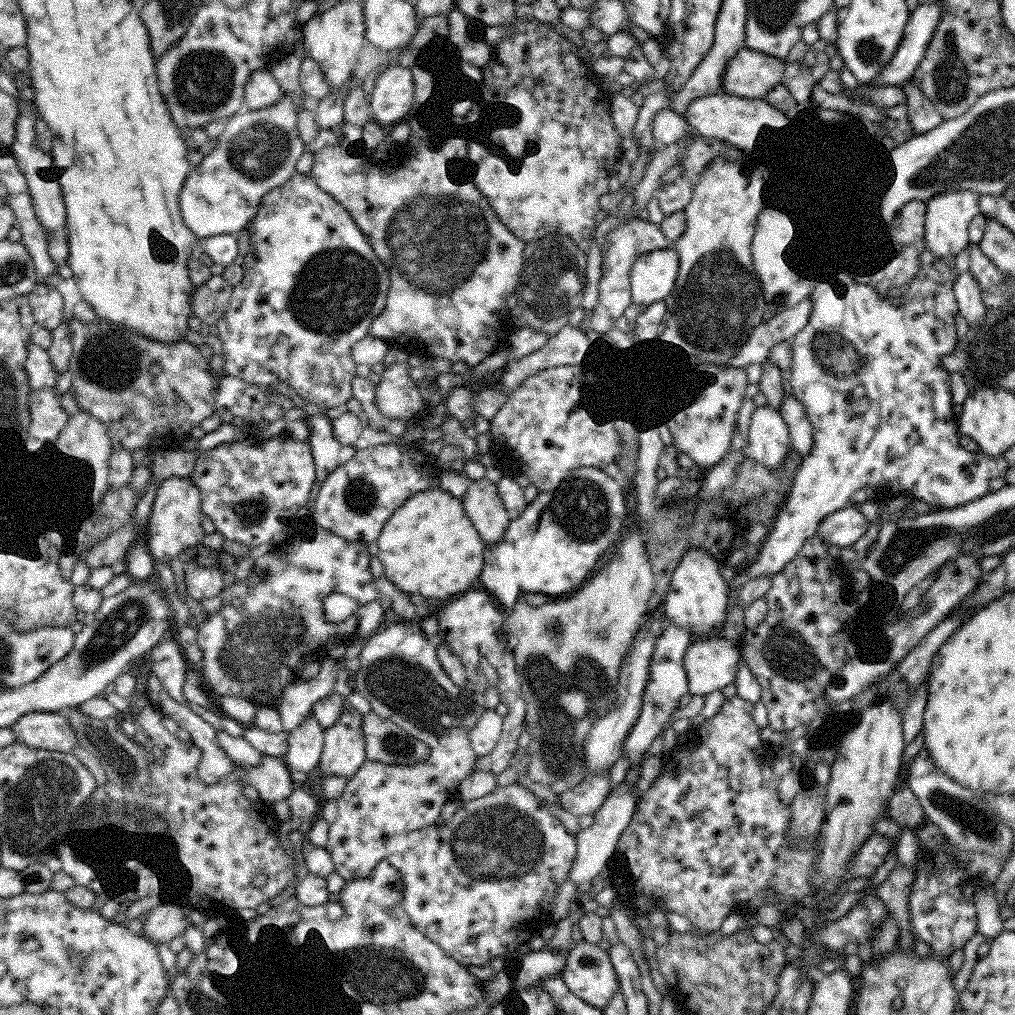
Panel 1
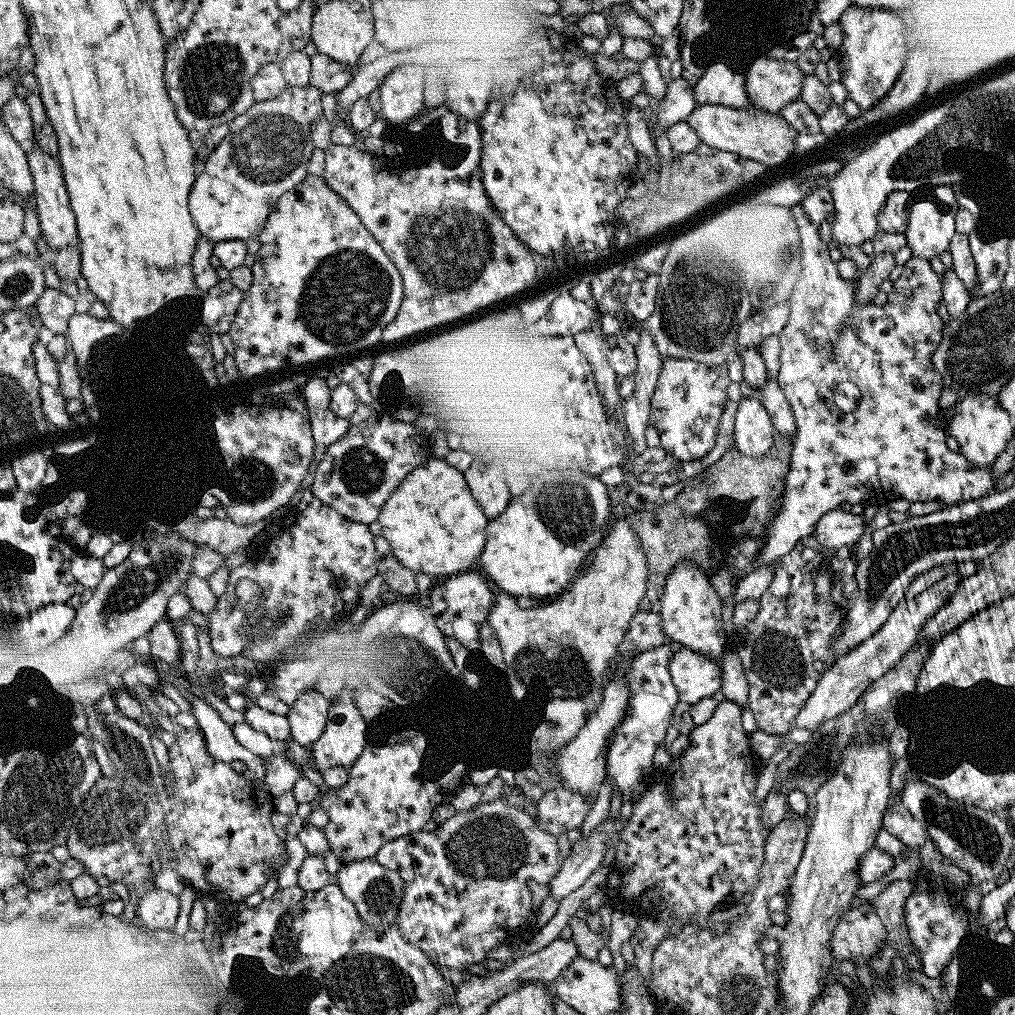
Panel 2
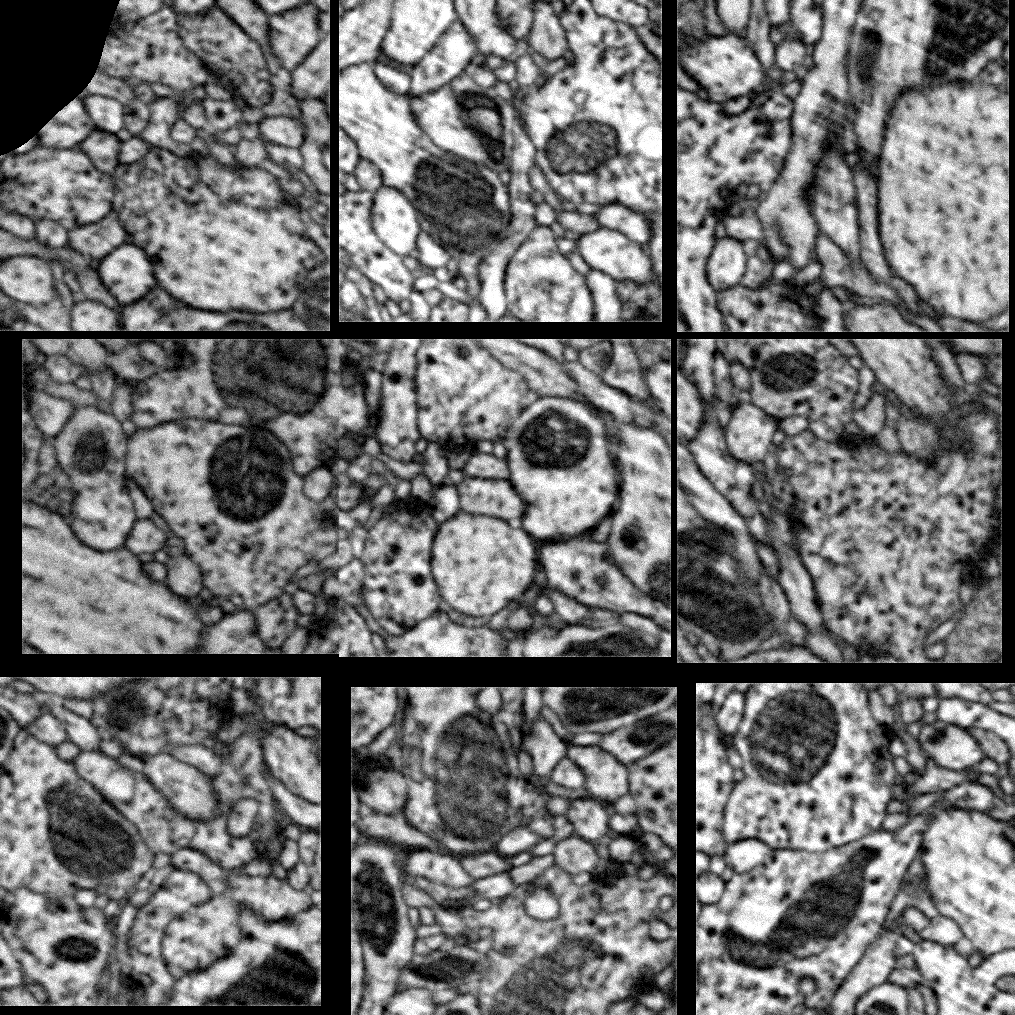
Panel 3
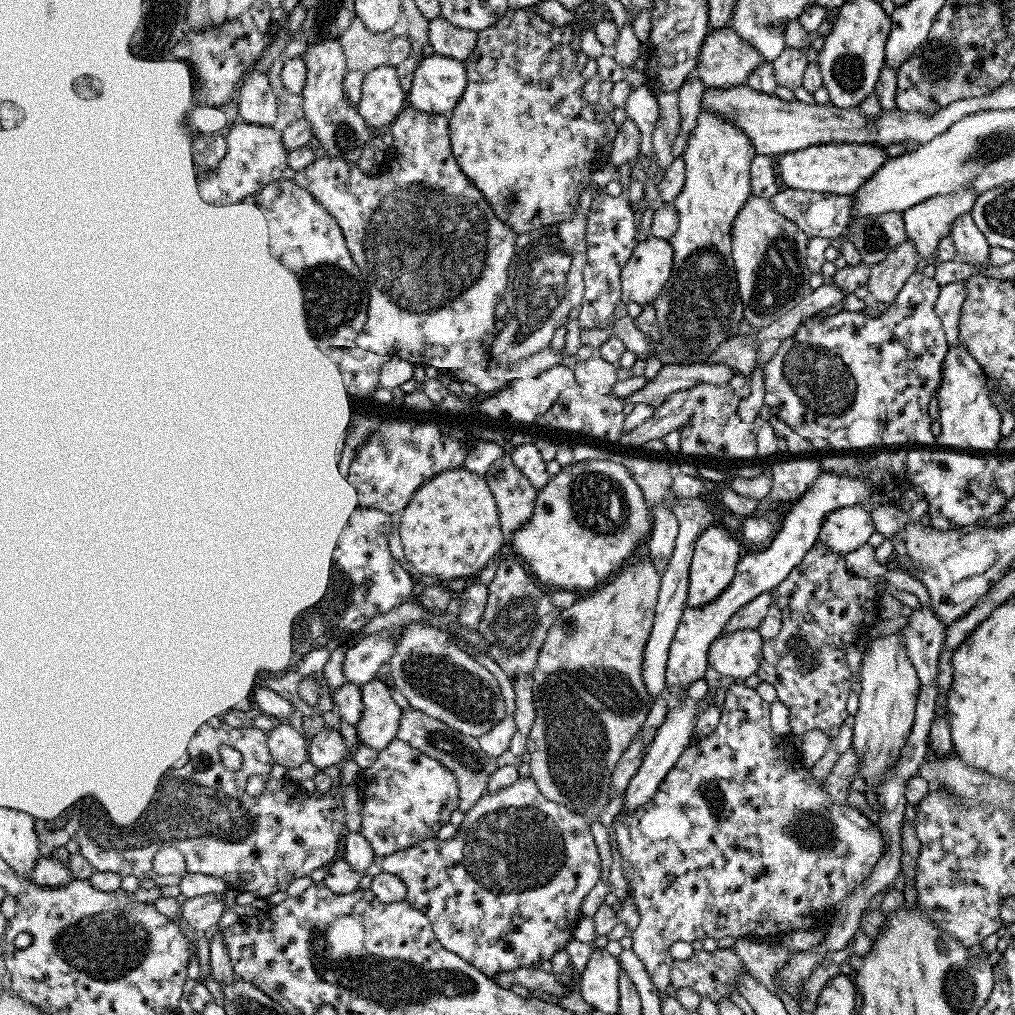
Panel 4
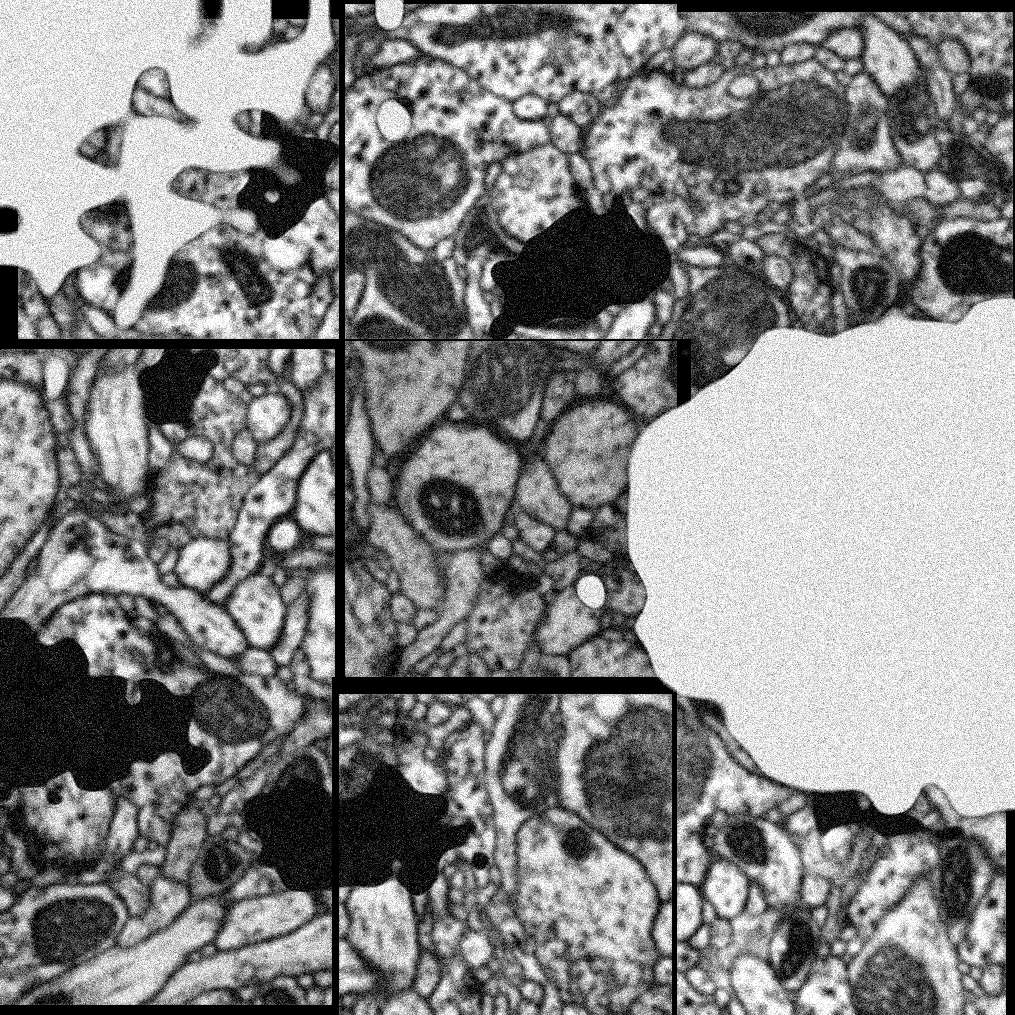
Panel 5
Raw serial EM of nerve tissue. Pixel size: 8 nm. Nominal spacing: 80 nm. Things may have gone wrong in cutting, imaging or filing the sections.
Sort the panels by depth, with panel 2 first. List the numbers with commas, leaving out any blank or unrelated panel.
2, 1, 3, 4, 5

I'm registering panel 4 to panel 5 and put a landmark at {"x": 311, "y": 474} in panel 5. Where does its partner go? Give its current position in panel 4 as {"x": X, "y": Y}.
{"x": 715, "y": 582}

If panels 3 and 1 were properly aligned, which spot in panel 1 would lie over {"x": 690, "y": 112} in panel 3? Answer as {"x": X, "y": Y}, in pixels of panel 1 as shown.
{"x": 936, "y": 408}

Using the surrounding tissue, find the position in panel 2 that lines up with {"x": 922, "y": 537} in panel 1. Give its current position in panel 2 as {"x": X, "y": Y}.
{"x": 913, "y": 540}

